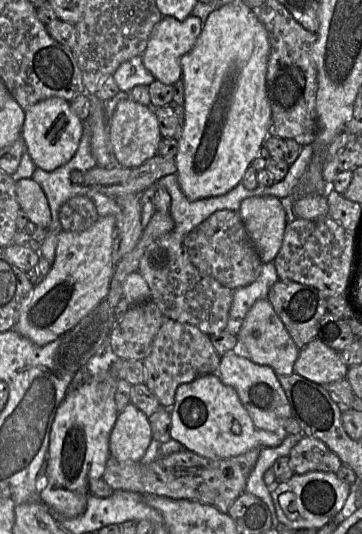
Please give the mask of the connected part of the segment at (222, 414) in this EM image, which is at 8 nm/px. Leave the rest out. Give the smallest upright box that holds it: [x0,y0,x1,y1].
[170,373,292,459]

